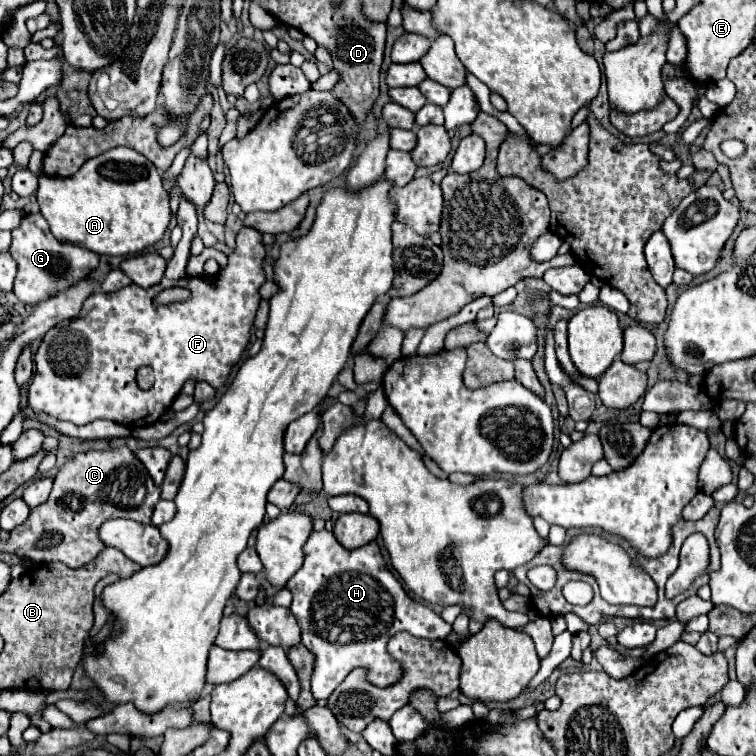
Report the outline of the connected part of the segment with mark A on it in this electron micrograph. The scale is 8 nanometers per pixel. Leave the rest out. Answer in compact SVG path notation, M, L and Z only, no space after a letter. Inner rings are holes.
M122 146L90 158L74 176L40 178L38 204L56 240L108 256L142 252L162 238L170 222L160 172L144 156Z

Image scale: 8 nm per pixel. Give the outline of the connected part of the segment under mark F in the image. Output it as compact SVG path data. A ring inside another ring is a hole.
M244 226L236 236L236 250L228 256L228 266L218 274L218 282L208 282L204 278L192 276L180 280L162 278L162 282L152 288L130 284L128 288L110 294L92 294L80 310L82 316L60 322L46 332L34 358L34 378L28 386L28 406L36 414L44 412L76 426L106 418L128 428L138 428L160 420L160 416L170 410L172 400L180 394L188 378L194 378L196 382L204 380L212 388L220 388L242 358L242 352L246 350L246 344L250 340L250 326L260 302L258 288L266 280L262 272L264 258L266 250L262 244L262 236L256 230ZM176 286L190 290L190 298L172 304L154 302L156 294ZM140 366L150 366L154 370L156 380L150 390L142 390L136 384L136 372Z

